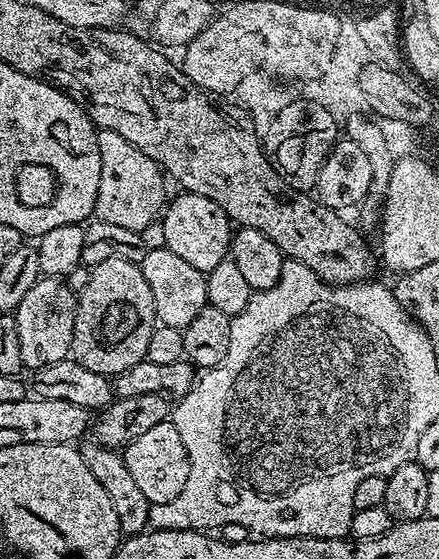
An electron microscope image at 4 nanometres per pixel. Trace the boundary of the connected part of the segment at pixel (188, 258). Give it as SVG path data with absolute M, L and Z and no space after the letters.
M188 191L178 195L182 196L176 197L174 201L171 199L165 205L160 220L164 226L164 242L172 254L184 258L184 262L196 266L196 270L205 274L212 270L212 266L220 266L220 262L229 257L232 221L219 204L212 202L212 198Z

